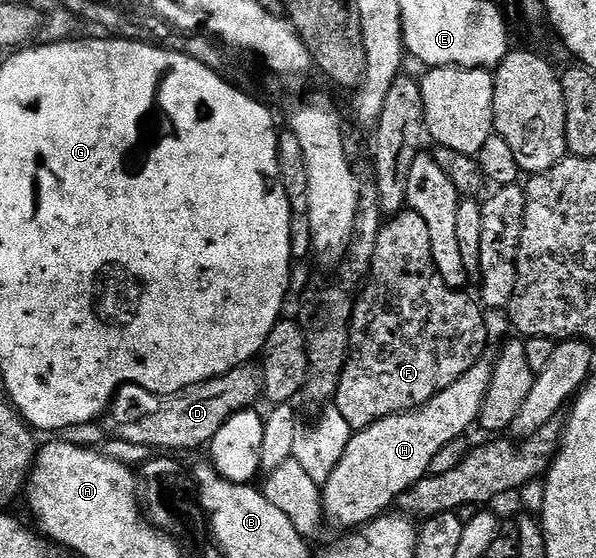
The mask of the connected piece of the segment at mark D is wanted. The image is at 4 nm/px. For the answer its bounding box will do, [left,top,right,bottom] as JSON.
[110,366,261,454]

